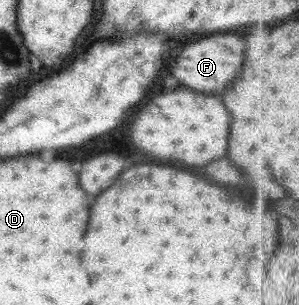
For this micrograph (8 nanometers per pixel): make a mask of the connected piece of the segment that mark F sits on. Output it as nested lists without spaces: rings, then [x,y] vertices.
[[[211,35],[207,39],[201,39],[197,43],[185,45],[177,59],[169,67],[169,75],[175,77],[175,81],[181,87],[199,91],[199,93],[215,93],[223,91],[223,85],[231,83],[231,77],[235,77],[241,71],[243,63],[243,41],[235,35]]]

